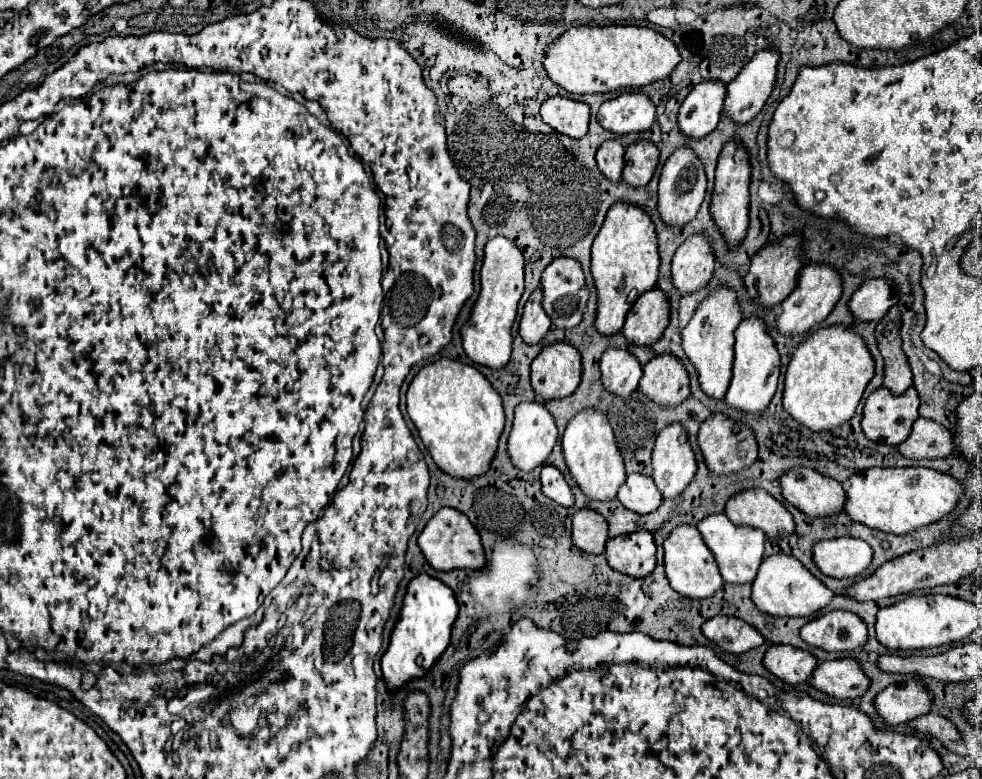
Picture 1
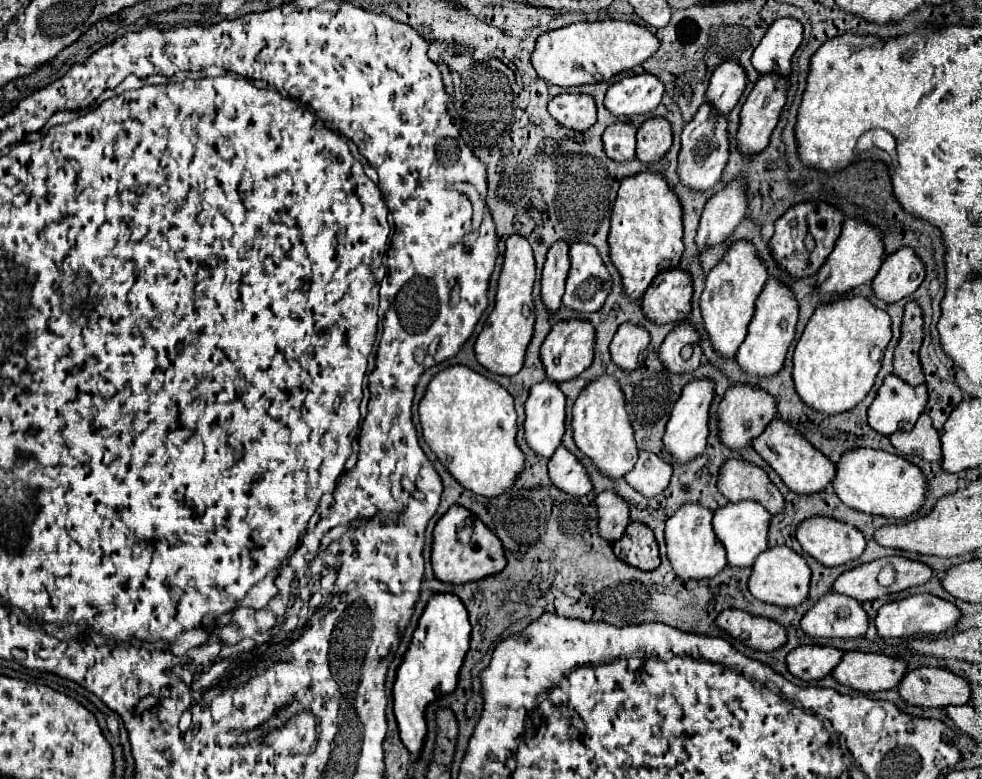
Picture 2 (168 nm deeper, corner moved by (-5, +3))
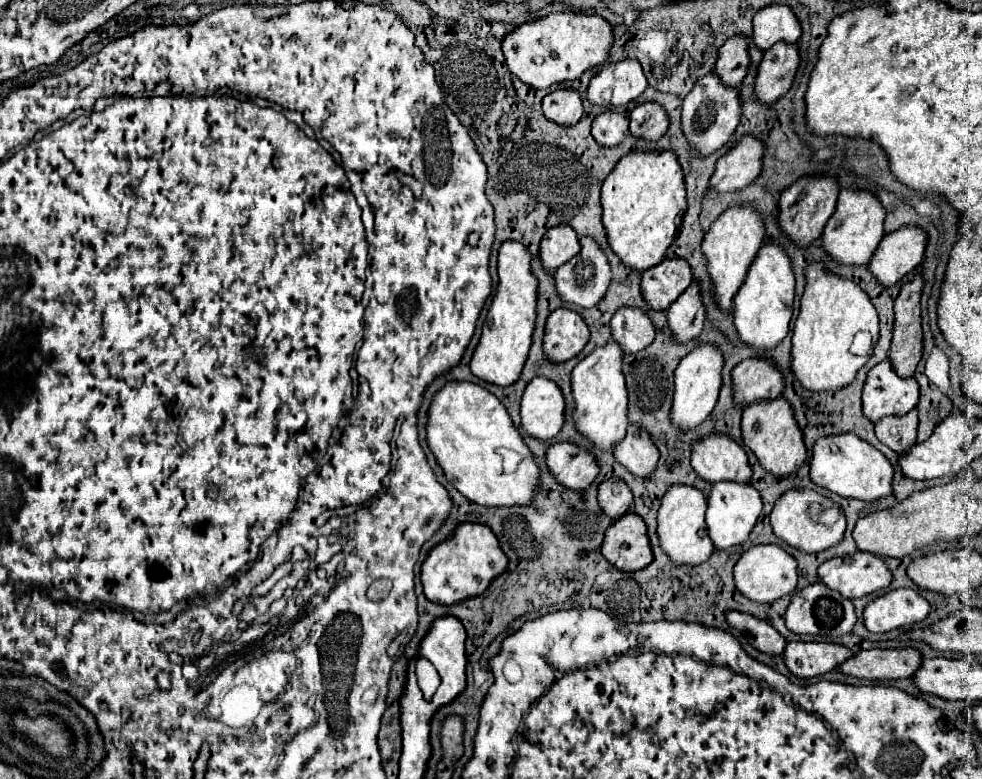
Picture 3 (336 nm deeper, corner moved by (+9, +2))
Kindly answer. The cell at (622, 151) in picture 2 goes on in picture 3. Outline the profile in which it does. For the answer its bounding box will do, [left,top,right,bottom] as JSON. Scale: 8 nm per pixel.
[591,112,629,146]

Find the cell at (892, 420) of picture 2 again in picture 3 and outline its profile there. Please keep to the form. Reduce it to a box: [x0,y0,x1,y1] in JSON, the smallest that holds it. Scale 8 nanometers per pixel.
[863,358,919,422]

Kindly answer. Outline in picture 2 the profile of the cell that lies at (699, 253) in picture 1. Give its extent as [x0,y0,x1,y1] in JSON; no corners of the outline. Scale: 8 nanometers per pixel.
[695,181,745,253]

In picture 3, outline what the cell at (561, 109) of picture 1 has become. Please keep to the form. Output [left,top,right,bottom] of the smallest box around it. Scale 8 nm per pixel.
[543,90,583,126]

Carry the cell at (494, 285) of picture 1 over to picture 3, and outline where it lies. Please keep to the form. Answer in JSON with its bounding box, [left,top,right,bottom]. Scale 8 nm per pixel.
[471,242,537,386]

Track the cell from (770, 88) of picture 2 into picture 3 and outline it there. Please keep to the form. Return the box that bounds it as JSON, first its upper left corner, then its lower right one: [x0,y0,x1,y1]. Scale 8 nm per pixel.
[757,42,801,104]

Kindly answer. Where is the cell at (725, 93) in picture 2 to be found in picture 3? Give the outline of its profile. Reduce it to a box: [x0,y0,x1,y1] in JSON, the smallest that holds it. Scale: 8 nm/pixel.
[715,34,751,86]

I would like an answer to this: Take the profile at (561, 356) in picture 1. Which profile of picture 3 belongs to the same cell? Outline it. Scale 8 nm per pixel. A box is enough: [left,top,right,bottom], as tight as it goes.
[543,308,589,362]

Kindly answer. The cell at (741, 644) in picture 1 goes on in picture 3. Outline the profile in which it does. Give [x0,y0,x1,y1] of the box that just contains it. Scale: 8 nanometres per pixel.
[727,612,787,656]

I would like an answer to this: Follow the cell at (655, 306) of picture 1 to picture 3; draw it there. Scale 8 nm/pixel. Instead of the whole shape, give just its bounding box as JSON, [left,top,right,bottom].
[641,258,693,310]

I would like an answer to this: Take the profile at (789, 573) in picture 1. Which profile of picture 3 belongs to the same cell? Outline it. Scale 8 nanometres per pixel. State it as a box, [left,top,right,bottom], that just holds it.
[735,544,797,602]

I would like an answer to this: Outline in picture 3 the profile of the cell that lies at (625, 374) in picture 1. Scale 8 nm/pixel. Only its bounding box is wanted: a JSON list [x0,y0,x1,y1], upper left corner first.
[611,306,655,354]

